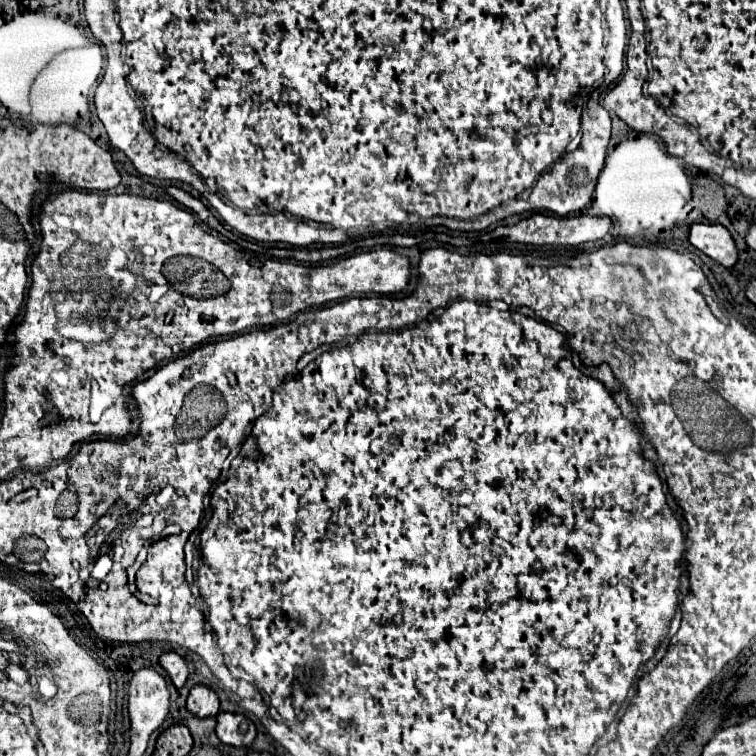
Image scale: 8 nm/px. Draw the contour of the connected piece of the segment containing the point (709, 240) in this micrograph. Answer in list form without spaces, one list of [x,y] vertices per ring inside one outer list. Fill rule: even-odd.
[[[693,223],[689,229],[689,243],[723,267],[733,267],[737,263],[737,247],[723,225]]]

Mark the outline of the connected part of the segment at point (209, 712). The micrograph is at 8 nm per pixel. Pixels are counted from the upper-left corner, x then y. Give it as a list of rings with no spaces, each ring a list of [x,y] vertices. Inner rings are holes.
[[[195,685],[187,697],[187,709],[197,717],[215,717],[219,713],[219,697],[205,685]]]

